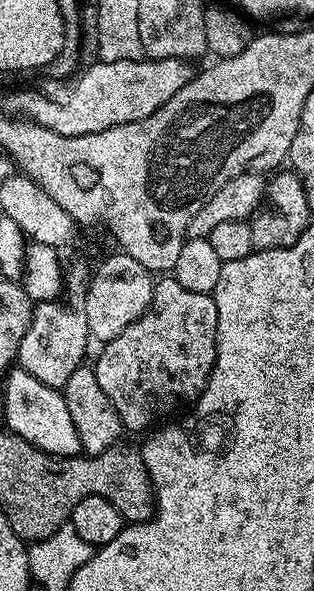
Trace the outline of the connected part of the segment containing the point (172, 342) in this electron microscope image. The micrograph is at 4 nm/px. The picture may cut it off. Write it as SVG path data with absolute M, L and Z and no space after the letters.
M174 276L160 277L146 312L133 320L121 336L102 343L100 350L93 369L105 396L113 400L124 431L150 431L166 423L171 416L167 414L182 411L183 402L194 404L213 372L217 356L215 299L210 294L181 288Z

